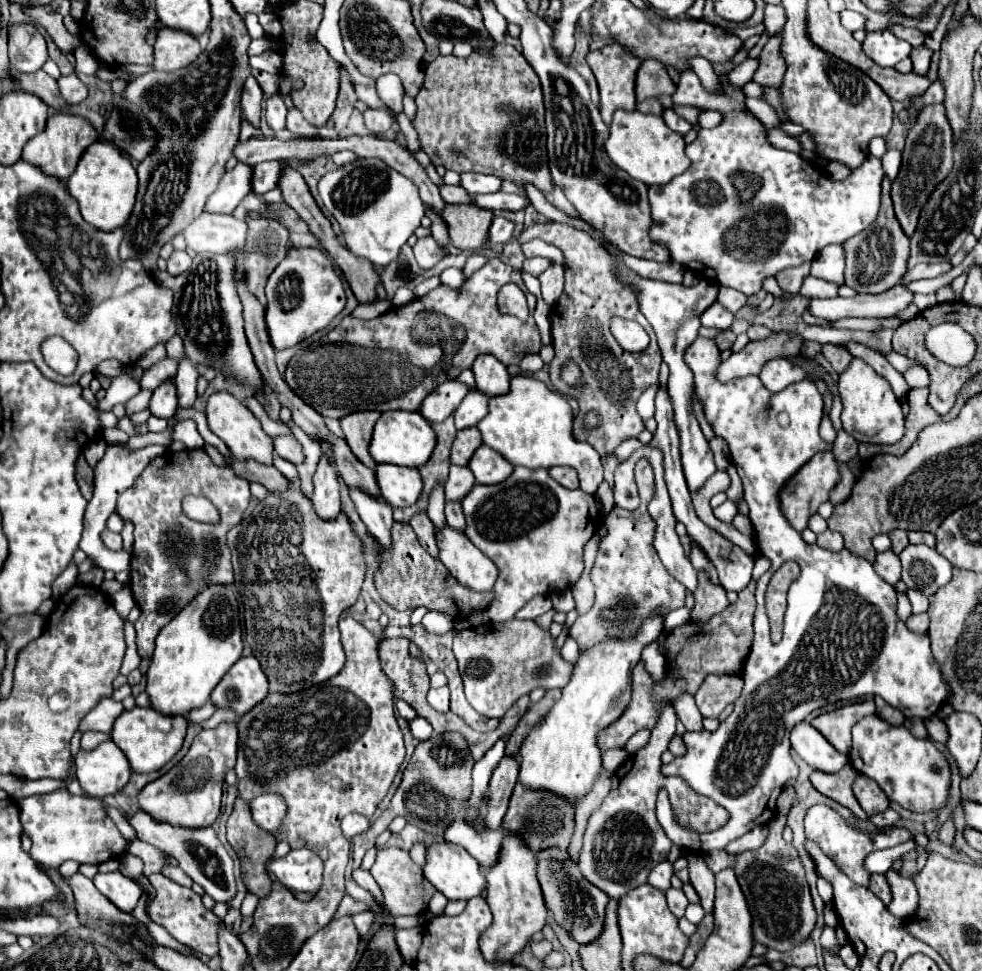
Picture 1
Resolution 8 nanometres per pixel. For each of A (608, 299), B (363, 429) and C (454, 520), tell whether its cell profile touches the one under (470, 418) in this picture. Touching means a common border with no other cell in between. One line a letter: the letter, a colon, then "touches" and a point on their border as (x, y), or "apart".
A: apart
B: apart
C: apart

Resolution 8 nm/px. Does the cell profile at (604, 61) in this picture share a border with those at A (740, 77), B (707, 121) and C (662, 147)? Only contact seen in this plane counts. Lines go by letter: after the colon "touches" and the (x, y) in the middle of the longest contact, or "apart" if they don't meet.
A: apart
B: apart
C: touches (618, 109)

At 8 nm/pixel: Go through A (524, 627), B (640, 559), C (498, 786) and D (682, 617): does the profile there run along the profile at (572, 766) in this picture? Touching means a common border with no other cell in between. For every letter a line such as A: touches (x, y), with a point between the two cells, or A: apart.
A: touches (569, 678)
B: touches (624, 637)
C: touches (519, 768)
D: touches (663, 622)

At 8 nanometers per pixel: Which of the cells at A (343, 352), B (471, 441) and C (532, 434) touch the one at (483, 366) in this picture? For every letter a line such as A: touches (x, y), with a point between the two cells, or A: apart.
A: touches (490, 354)
B: apart
C: touches (505, 392)

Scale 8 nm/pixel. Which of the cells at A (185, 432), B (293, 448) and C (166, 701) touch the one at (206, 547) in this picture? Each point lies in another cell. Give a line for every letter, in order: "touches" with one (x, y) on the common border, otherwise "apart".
A: touches (194, 449)
B: apart
C: touches (182, 609)

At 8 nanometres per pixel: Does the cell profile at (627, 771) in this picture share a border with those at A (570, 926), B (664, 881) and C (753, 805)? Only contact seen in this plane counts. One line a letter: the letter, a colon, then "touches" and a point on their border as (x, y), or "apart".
A: touches (590, 881)
B: touches (653, 868)
C: touches (658, 819)

